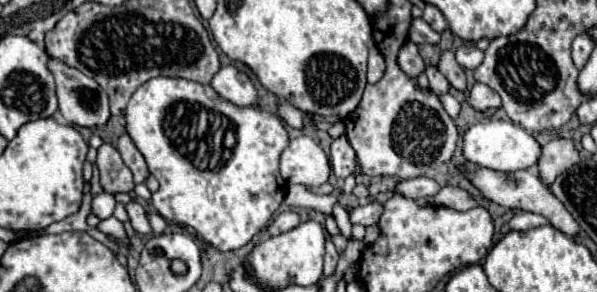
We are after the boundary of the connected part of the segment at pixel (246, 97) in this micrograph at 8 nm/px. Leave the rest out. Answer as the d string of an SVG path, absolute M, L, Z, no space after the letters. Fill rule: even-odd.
M223 66L211 80L211 88L237 106L255 106L257 92L251 80L235 66Z

